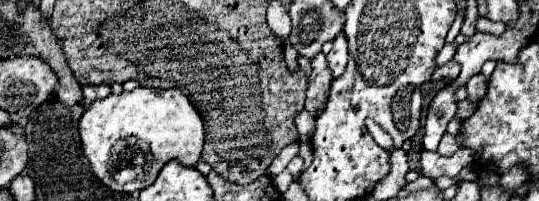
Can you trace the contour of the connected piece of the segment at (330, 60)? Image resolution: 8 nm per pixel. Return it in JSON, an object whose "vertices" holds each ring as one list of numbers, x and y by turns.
{"vertices":[[339,34,339,36,333,40,333,50,327,54,327,64,329,64,329,70,331,70,333,78,339,78,339,76,345,72,347,58,349,58,347,42,345,42,345,36]]}

